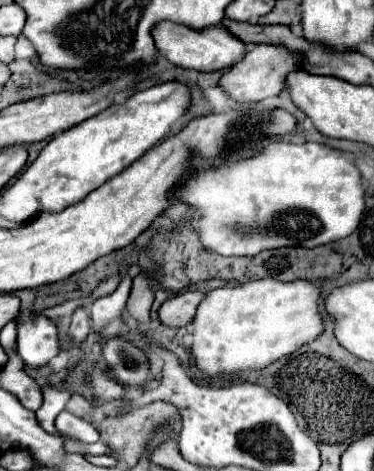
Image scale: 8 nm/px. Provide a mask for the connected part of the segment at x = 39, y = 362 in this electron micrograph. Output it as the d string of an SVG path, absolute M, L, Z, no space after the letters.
M26 315L18 325L16 353L28 367L44 367L60 353L60 339L54 321L42 315Z

